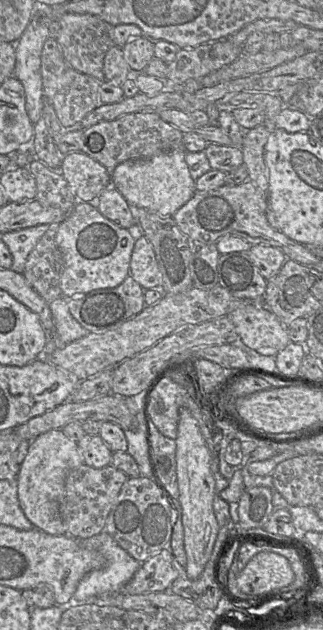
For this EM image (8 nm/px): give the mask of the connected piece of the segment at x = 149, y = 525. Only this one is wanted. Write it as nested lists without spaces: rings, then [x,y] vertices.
[[[144,476],[129,478],[109,513],[105,531],[132,558],[144,563],[162,549],[169,548],[172,530],[172,506],[159,486]]]

